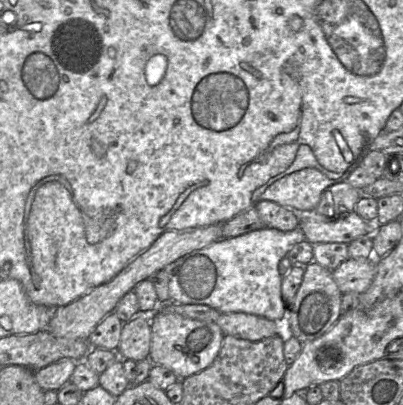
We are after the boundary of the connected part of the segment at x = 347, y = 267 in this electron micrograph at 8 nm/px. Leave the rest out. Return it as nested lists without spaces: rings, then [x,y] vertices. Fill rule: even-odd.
[[[349,258],[332,271],[333,278],[342,294],[365,292],[375,274],[376,265],[370,258]]]

